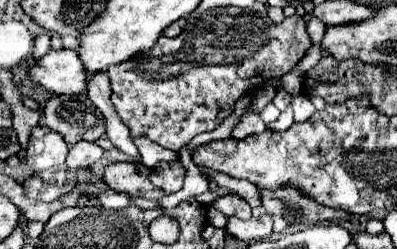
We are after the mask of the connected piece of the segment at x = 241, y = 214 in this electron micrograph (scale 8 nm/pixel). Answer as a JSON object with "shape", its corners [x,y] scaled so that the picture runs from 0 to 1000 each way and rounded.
{"shape":[[[547,787],[531,827],[552,851],[562,851],[572,876],[577,867],[597,867],[597,876],[612,876],[612,884],[627,884],[632,876],[632,827],[602,795],[602,787]]]}

